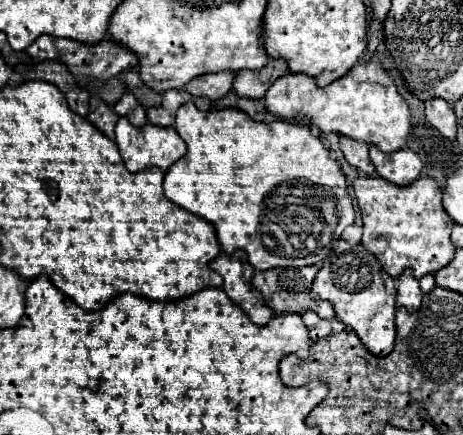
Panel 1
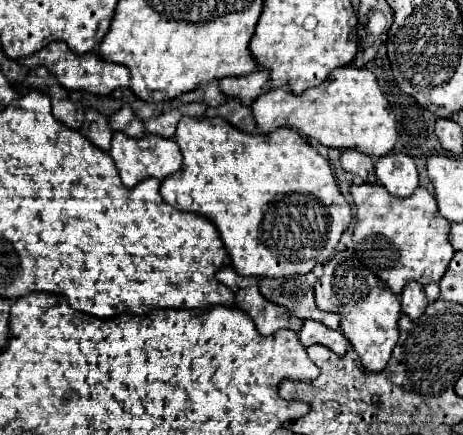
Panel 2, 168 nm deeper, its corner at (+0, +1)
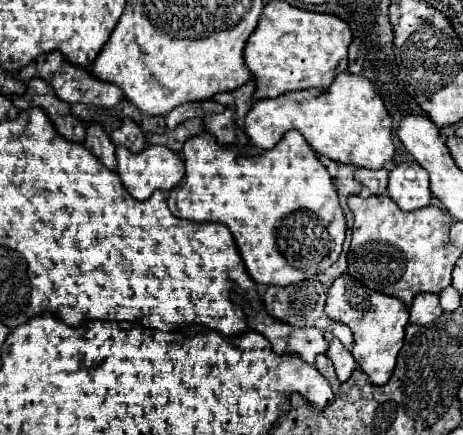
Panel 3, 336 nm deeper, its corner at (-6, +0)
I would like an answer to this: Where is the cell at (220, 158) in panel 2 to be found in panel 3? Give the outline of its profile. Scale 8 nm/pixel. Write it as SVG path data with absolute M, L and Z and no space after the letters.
M203 132L185 142L183 154L187 172L181 184L167 196L169 210L185 220L225 224L231 230L245 268L255 282L267 286L289 286L313 278L337 262L345 240L347 220L333 178L299 132L287 132L271 150L256 146L221 146L213 134Z

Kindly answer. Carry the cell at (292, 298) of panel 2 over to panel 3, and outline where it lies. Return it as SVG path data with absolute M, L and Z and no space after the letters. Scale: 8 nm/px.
M313 278L291 284L291 286L281 286L281 288L279 286L267 286L265 292L263 292L263 304L265 304L267 312L271 316L275 316L277 320L287 322L287 324L295 324L295 326L313 326L313 328L319 328L319 330L331 330L351 350L353 334L351 334L349 326L343 326L341 322L327 318L327 314L323 312L325 298L327 298L325 286L319 280L313 280Z

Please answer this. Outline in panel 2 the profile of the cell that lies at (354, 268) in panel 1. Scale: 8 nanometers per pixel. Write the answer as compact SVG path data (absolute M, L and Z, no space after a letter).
M337 251L325 265L323 277L315 285L315 303L321 311L333 311L341 315L341 331L349 345L357 351L363 367L371 373L385 369L393 347L399 339L397 321L401 317L399 297L391 289L357 261L353 251Z

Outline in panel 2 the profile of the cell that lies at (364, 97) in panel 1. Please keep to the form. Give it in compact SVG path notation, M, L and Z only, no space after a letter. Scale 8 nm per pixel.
M339 67L329 73L323 85L307 89L301 95L293 95L289 87L271 89L257 97L251 111L261 133L271 133L277 127L291 127L325 147L355 149L369 157L387 155L397 141L391 105L383 97L375 75L367 69Z

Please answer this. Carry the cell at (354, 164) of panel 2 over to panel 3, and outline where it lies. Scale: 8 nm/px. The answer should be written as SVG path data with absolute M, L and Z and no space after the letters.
M355 168L355 178L367 186L371 190L371 194L385 194L387 190L387 170L379 168L379 170L363 170L363 168Z

